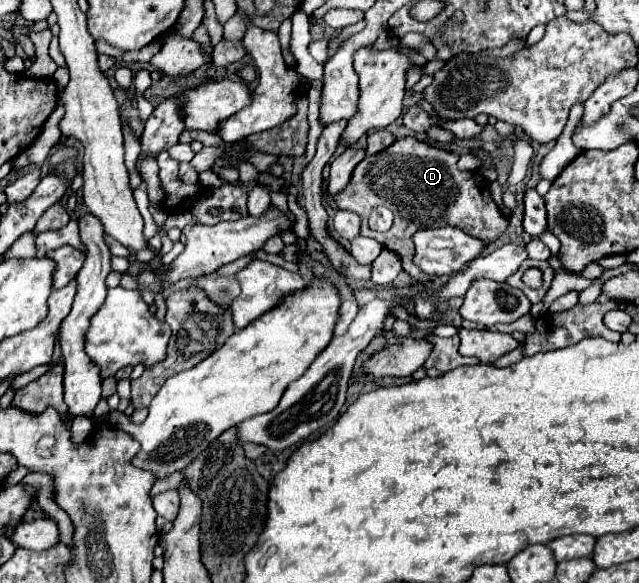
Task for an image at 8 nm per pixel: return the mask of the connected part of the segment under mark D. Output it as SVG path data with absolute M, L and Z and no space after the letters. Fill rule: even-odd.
M412 136L396 140L386 150L366 156L352 172L352 178L344 190L334 194L338 208L352 210L362 216L362 236L378 240L384 248L396 252L402 260L404 270L416 280L426 282L432 278L422 278L422 272L412 264L412 234L426 228L458 226L466 234L494 242L508 228L508 218L502 216L500 208L490 196L490 182L478 172L462 172L456 168L458 156L440 148L432 148ZM386 206L394 212L394 224L384 238L380 232L370 230L368 216L372 208Z

